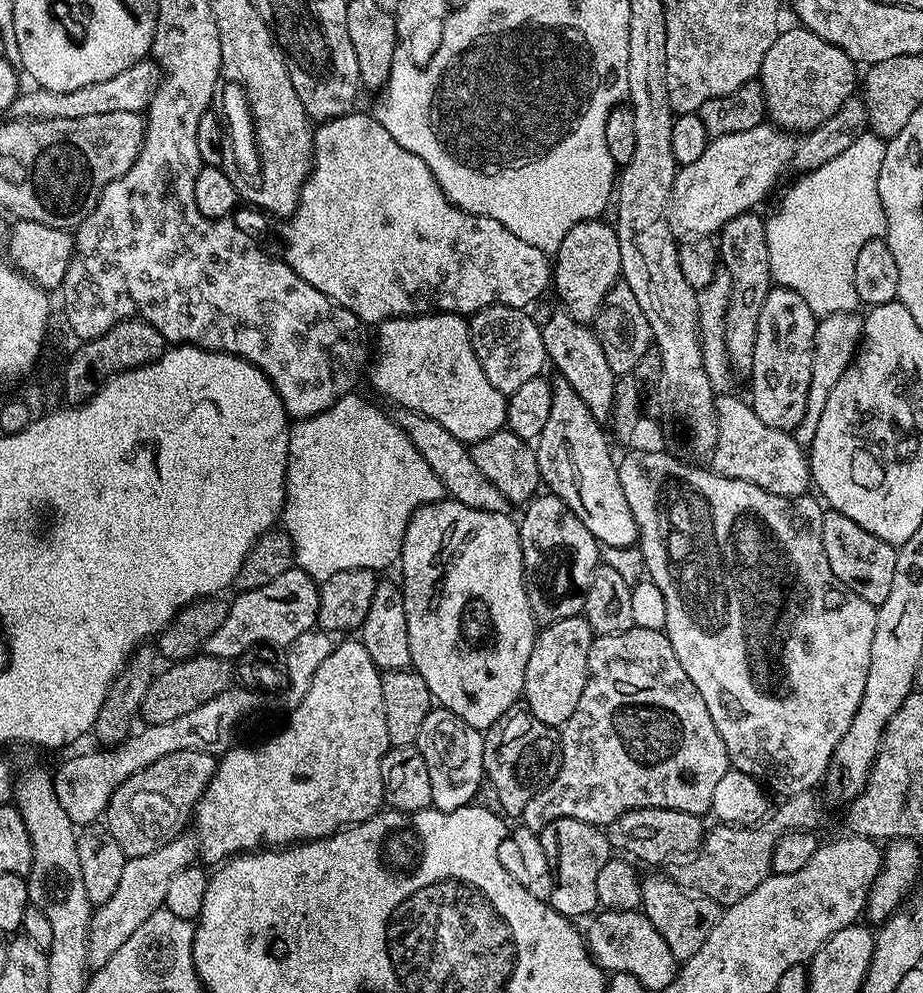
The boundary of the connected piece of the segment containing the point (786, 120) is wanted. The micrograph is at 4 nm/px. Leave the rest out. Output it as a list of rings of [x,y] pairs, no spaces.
[[[785,27],[774,46],[766,50],[766,58],[760,60],[758,83],[764,91],[764,111],[767,119],[789,134],[807,134],[822,126],[822,122],[829,120],[845,102],[853,99],[855,92],[852,91],[855,88],[857,91],[858,88],[858,68],[838,46],[826,42],[826,38],[818,38],[818,34],[814,34],[806,27],[795,27]]]

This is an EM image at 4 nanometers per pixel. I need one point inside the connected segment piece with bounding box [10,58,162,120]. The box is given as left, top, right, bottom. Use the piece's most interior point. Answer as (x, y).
(131, 91)

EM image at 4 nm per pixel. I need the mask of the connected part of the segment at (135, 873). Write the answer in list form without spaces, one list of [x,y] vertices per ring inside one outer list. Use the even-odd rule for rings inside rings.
[[[181,834],[175,836],[166,846],[158,846],[158,850],[150,850],[150,854],[142,854],[125,859],[122,879],[118,882],[118,887],[114,890],[114,895],[106,902],[95,905],[92,917],[88,923],[88,963],[93,969],[101,968],[154,914],[158,909],[164,907],[166,889],[170,878],[178,874],[178,870],[191,868],[198,860],[198,844],[191,835]]]

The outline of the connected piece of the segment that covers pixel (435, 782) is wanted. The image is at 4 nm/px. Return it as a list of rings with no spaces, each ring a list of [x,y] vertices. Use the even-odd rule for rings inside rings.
[[[436,706],[430,714],[426,714],[416,747],[429,771],[432,805],[440,812],[462,809],[473,803],[475,792],[464,792],[464,796],[460,796],[460,792],[456,792],[456,784],[448,784],[444,776],[476,776],[476,772],[484,772],[484,763],[476,760],[476,756],[484,753],[484,744],[476,744],[481,737],[483,733],[479,729],[462,722],[456,714],[445,708]]]

